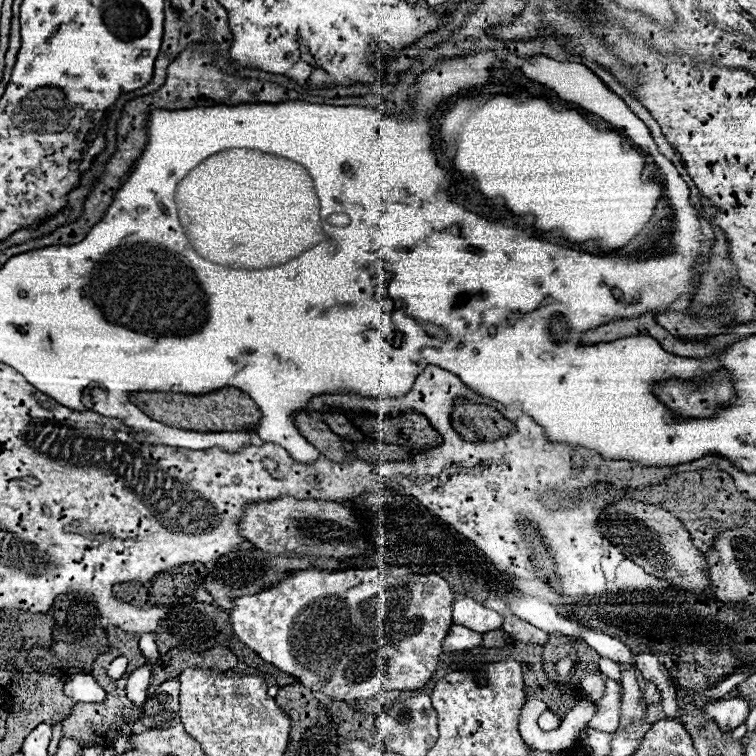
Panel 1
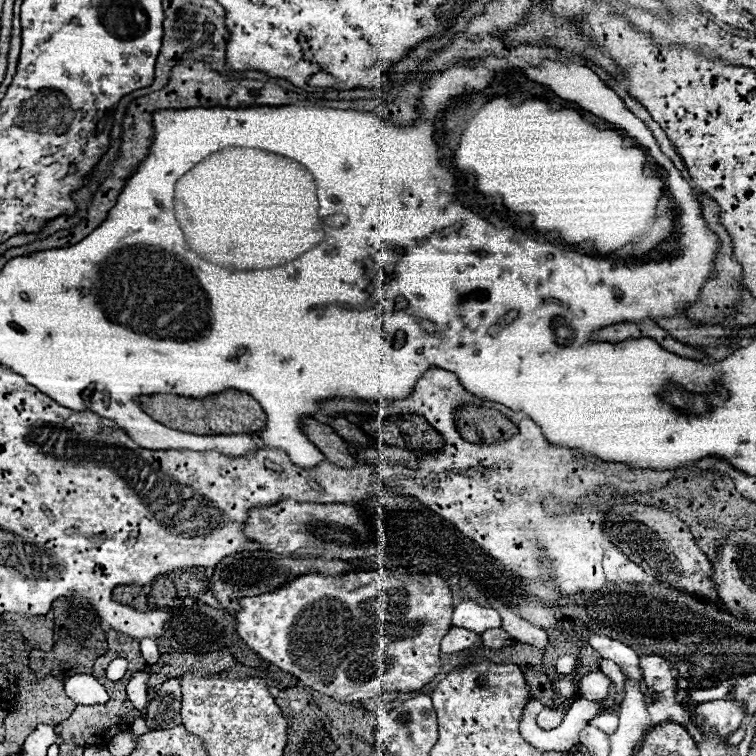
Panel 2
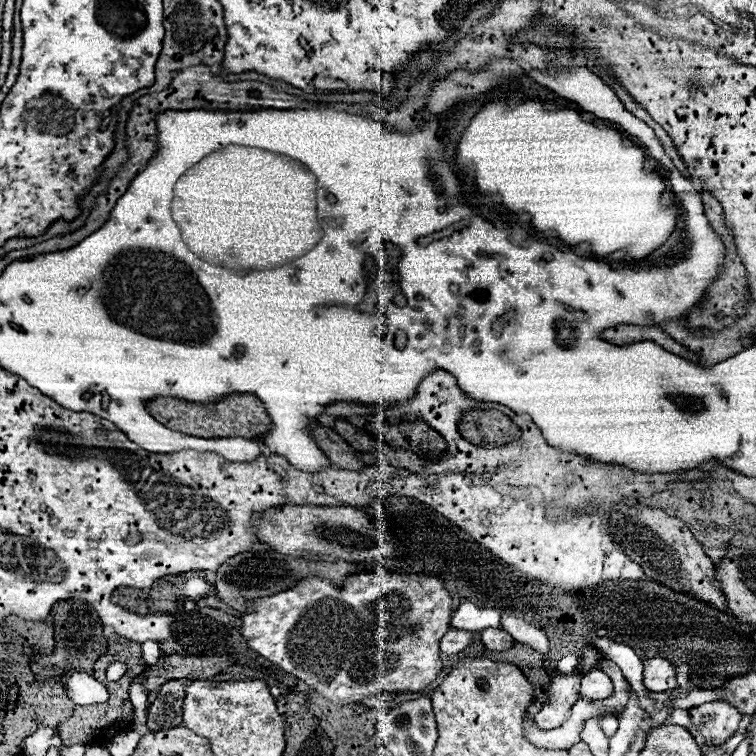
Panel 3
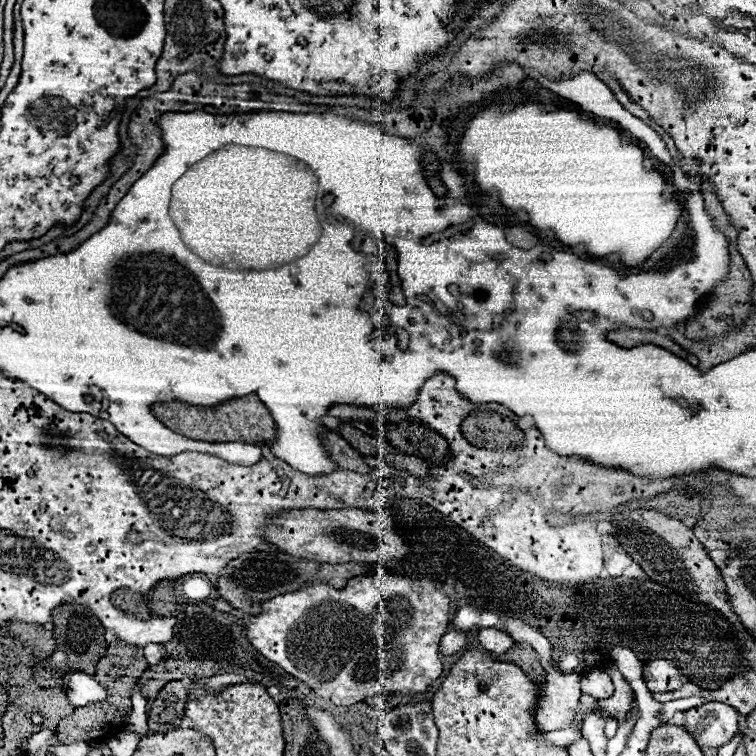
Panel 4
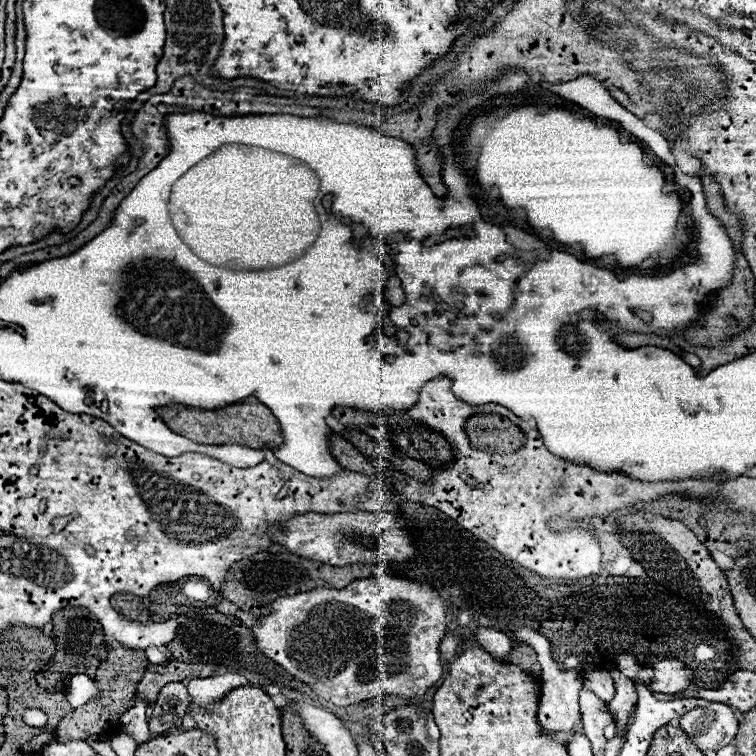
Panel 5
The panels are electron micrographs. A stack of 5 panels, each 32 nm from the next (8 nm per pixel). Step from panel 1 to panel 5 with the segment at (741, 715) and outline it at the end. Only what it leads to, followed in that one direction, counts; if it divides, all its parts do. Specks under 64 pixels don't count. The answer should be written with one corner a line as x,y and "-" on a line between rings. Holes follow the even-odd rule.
712,702
680,718
680,728
700,752
718,752
728,746
738,730
738,716
728,704

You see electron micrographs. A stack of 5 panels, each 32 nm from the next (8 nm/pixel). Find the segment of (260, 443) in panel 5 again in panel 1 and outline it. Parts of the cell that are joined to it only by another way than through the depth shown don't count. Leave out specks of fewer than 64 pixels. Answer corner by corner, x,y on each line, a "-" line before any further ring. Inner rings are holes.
222,388
204,396
188,396
188,394
134,394
130,400
146,412
150,418
164,422
166,426
194,432
220,432
220,430
256,430
262,418
258,404
238,388

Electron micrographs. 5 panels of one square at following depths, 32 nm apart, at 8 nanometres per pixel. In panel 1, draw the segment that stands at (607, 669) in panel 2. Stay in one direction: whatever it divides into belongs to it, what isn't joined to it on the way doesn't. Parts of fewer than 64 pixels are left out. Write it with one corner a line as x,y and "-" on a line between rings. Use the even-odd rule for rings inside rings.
600,658
600,672
606,674
608,678
616,680
618,684
622,684
622,674
620,674
620,668
618,668
616,662
612,662
608,658

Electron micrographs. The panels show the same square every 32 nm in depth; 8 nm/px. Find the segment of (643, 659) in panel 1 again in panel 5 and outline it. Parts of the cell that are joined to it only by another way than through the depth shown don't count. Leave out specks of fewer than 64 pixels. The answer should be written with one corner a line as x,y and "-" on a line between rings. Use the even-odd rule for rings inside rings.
676,658
656,662
652,668
654,668
654,680
652,680
654,692
678,694
678,692
684,692
686,688
698,686
692,672
686,668
686,664

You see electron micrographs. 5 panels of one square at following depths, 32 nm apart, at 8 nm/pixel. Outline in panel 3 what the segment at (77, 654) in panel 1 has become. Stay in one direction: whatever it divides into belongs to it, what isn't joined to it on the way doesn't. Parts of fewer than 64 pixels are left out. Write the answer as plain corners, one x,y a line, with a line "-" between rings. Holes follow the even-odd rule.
58,602
52,608
52,616
54,616
54,640
56,640
56,648
52,654
48,656
34,656
32,660
32,672
36,676
36,680
40,684
44,682
58,682
58,684
66,684
66,680
74,674
74,672
86,672
92,674
94,672
94,662
106,654
108,644
104,638
104,630
102,630
102,622
100,620
92,620
96,618
90,610
90,606
82,606
82,602

